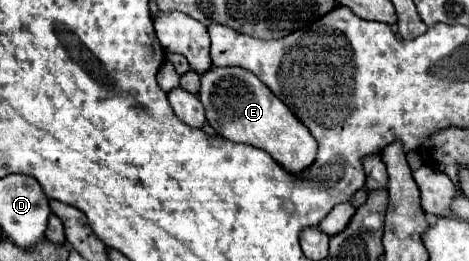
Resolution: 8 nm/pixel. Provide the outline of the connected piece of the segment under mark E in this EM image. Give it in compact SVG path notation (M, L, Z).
M213 66L201 76L199 100L205 106L207 122L219 136L269 152L289 174L299 174L315 162L317 142L309 128L253 72Z

